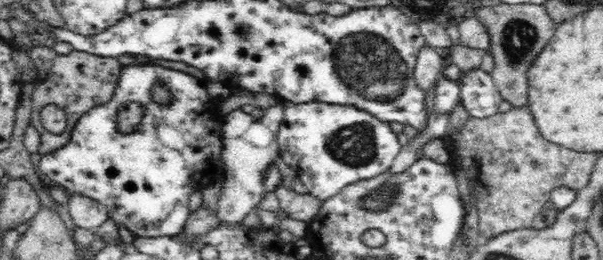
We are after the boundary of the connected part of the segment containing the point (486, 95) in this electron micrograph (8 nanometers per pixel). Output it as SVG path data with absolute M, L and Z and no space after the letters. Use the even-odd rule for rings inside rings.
M480 67L463 70L455 83L459 87L461 104L471 118L486 119L499 113L497 108L503 97L491 73Z

